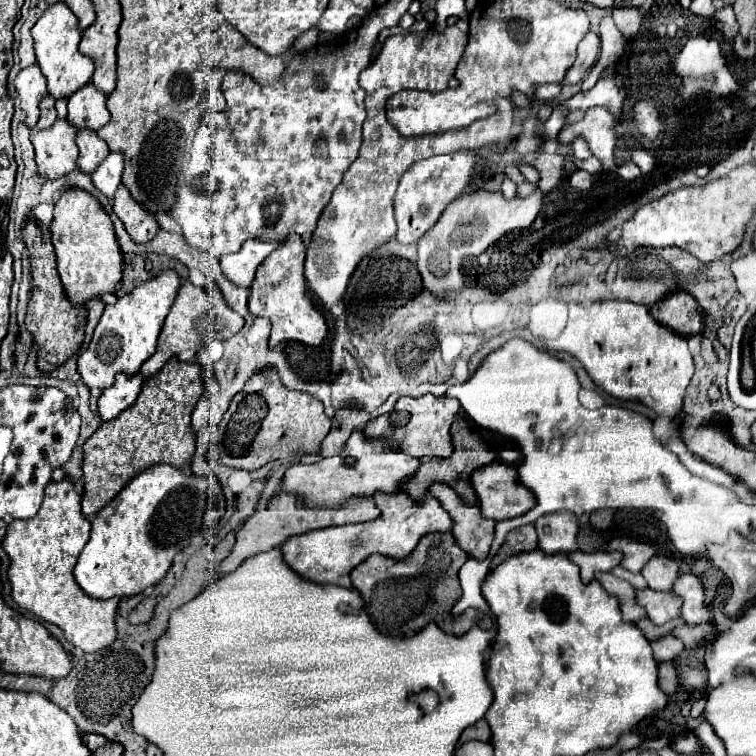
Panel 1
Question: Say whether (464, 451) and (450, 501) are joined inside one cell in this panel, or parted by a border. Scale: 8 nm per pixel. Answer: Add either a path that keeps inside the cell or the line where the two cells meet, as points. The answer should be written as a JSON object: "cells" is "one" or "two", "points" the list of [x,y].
{"cells":"two","points":[[428,491],[431,484],[445,483],[455,490],[463,502],[466,502],[468,505],[478,505]]}

